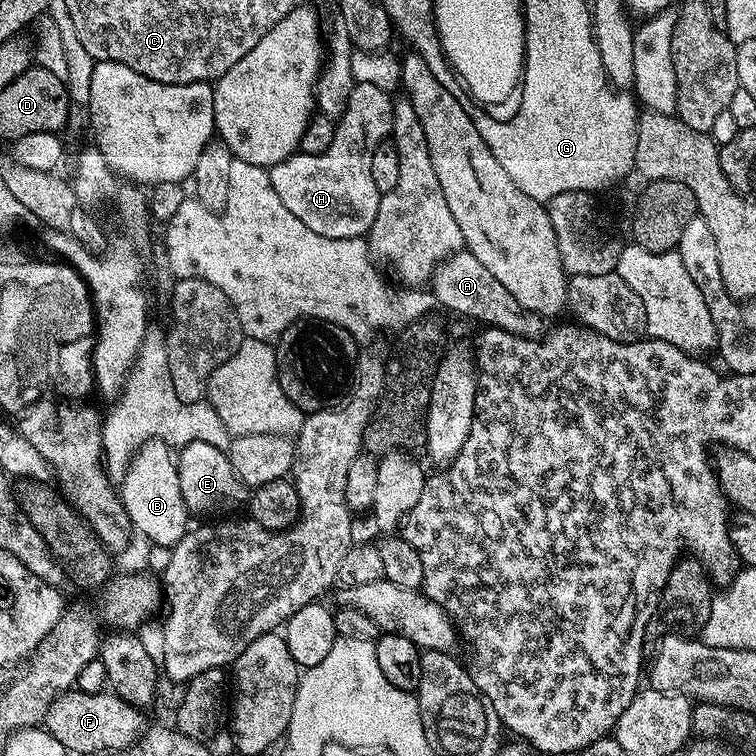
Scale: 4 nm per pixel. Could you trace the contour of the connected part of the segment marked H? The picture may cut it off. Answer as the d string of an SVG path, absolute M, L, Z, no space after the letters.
M370 82L353 83L352 92L346 102L346 110L339 120L335 121L334 142L322 154L306 154L297 151L287 156L282 162L273 164L267 169L270 186L274 186L274 194L282 198L282 204L290 214L294 214L314 234L322 234L322 238L334 238L341 242L351 242L367 237L370 226L374 226L374 218L378 218L378 206L382 193L374 186L374 174L370 174L370 158L372 152L384 140L389 139L392 130L393 93L387 88L379 88Z

